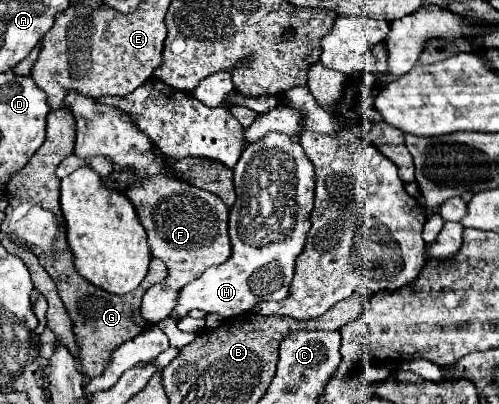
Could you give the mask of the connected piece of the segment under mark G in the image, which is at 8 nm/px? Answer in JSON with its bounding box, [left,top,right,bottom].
[40,255,168,379]

